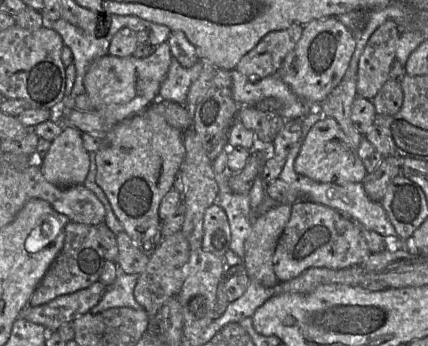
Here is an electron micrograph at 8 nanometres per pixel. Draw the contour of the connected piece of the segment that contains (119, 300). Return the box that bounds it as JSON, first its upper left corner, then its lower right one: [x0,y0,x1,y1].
[90,272,144,314]

